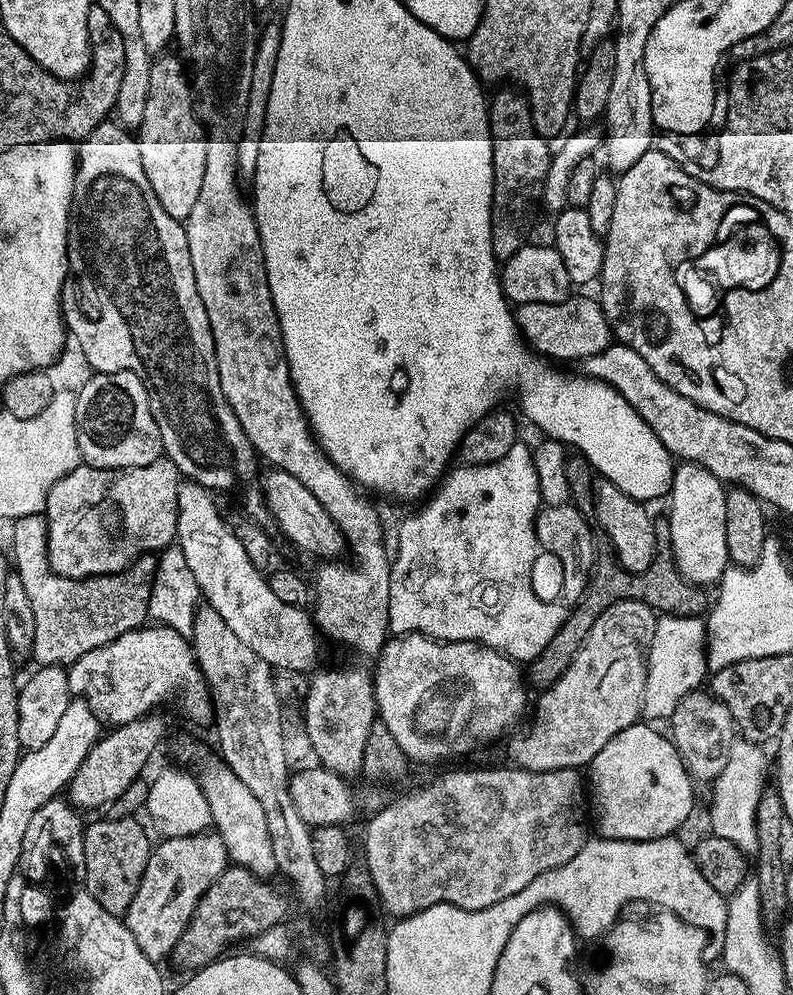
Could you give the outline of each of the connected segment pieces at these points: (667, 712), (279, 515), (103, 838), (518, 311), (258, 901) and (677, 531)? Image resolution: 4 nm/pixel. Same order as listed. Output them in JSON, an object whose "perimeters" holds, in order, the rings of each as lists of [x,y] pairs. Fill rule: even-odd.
{"perimeters":[[[[699,615],[665,616],[656,622],[656,630],[651,633],[646,648],[648,677],[644,686],[642,712],[649,721],[657,722],[671,717],[673,710],[681,702],[701,687],[700,679],[709,671],[706,651],[706,624]]],[[[269,467],[268,473],[258,480],[264,494],[265,506],[269,510],[271,523],[280,527],[280,532],[296,548],[301,548],[304,552],[309,552],[312,556],[324,556],[320,558],[336,558],[340,551],[345,551],[346,541],[344,535],[340,533],[330,514],[294,474],[286,474],[278,468]]],[[[123,816],[120,820],[101,818],[89,823],[84,830],[86,870],[83,887],[98,902],[98,906],[102,906],[102,910],[112,916],[123,917],[142,882],[152,850],[147,830],[132,816]]],[[[573,295],[561,304],[554,302],[530,302],[515,309],[516,326],[525,344],[544,358],[576,360],[582,362],[613,343],[612,328],[602,310],[599,299]]],[[[229,866],[198,902],[182,938],[174,946],[171,963],[187,970],[205,968],[229,951],[228,944],[251,941],[252,937],[270,930],[270,926],[285,923],[287,912],[288,900],[272,882],[245,868]]],[[[684,462],[672,473],[672,509],[666,513],[672,539],[672,560],[693,585],[715,585],[725,568],[729,567],[726,550],[727,497],[722,481],[701,464]]]]}

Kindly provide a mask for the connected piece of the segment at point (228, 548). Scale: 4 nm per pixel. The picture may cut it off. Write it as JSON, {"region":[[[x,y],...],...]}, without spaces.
{"region":[[[184,482],[180,485],[176,540],[182,554],[186,554],[190,574],[194,574],[194,582],[198,582],[207,607],[216,610],[218,618],[222,618],[258,658],[271,664],[273,669],[285,668],[288,672],[307,673],[313,667],[318,637],[313,617],[304,608],[282,602],[282,598],[270,590],[265,573],[246,558],[246,550],[242,550],[238,538],[229,530],[213,493],[201,484]]]}

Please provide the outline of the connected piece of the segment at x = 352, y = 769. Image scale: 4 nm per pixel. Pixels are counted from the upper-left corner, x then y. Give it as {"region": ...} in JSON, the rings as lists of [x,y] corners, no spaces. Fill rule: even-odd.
{"region":[[[352,664],[349,668],[324,668],[315,672],[311,673],[312,681],[304,696],[304,732],[308,735],[308,744],[320,759],[317,760],[319,767],[352,778],[362,769],[366,738],[377,719],[369,669]]]}

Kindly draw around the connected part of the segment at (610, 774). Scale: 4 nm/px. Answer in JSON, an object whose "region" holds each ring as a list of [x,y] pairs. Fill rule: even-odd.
{"region":[[[637,722],[626,726],[626,730],[622,730],[618,734],[614,734],[614,738],[610,738],[610,742],[606,742],[591,764],[586,768],[586,780],[592,783],[592,800],[596,803],[596,824],[600,827],[599,835],[605,840],[653,840],[654,838],[662,838],[663,836],[673,835],[688,820],[688,815],[692,812],[692,787],[694,782],[684,768],[684,764],[680,761],[680,756],[676,752],[671,739],[667,735],[664,736],[660,732],[655,732],[653,725],[648,722]]]}

